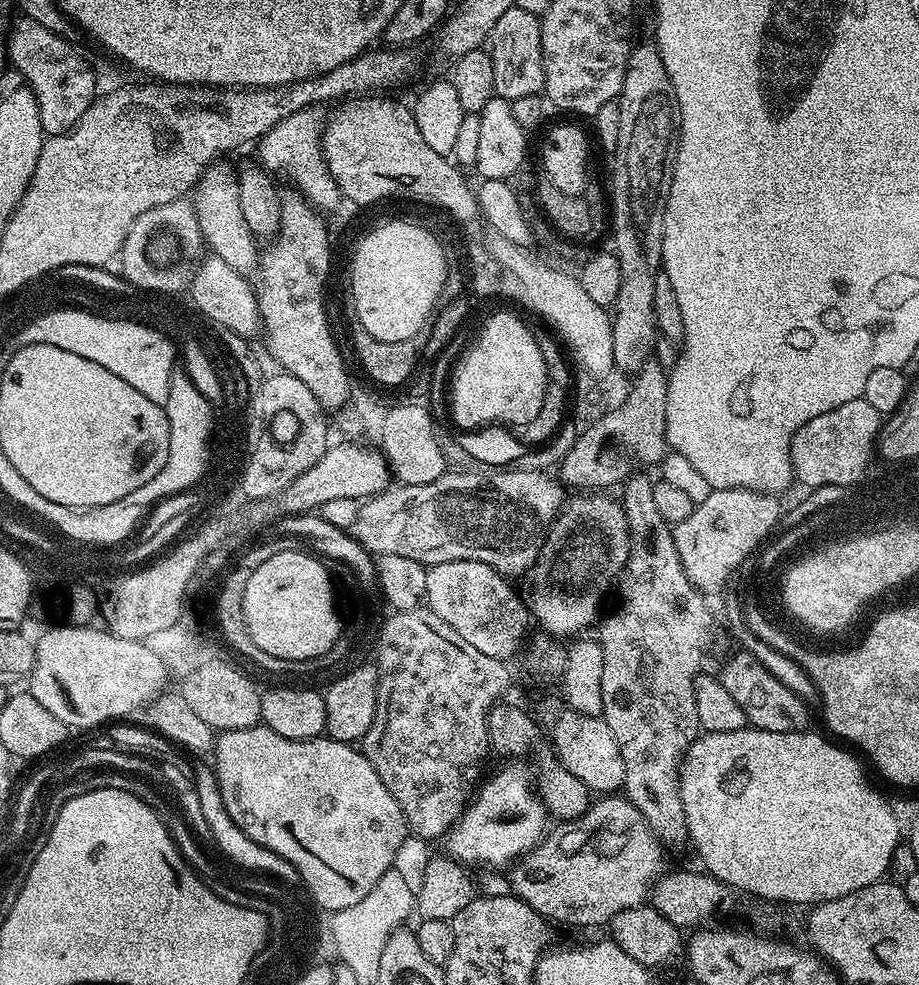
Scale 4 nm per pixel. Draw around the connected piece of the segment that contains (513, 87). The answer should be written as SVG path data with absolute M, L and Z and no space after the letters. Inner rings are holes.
M512 7L498 18L490 37L490 53L493 60L493 90L503 100L526 98L526 94L544 91L542 70L542 30L540 17L521 8Z

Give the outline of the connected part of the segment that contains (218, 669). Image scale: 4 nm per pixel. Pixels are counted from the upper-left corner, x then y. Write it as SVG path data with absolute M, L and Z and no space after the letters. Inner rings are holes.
M219 658L206 663L198 670L183 677L182 694L186 702L190 702L194 714L202 718L214 730L225 732L226 730L242 730L253 728L261 723L260 697L261 689L256 689L256 684L244 672L239 672L232 664L227 664L224 658Z

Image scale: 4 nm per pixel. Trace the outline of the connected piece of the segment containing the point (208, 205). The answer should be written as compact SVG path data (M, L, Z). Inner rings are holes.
M227 160L211 162L204 170L196 187L190 194L190 203L195 210L195 217L198 218L198 226L203 243L213 255L222 258L226 265L233 267L246 278L252 277L259 269L259 249L256 248L256 237L249 226L246 225L246 218L242 215L241 202L238 197L237 169L231 166Z

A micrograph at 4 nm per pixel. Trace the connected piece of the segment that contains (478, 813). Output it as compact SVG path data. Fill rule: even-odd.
M523 763L506 764L508 765L501 772L494 773L492 777L489 775L479 785L468 809L462 813L456 825L447 832L447 855L454 860L459 860L461 865L481 864L484 868L505 867L504 869L507 869L525 852L531 852L546 835L550 817L540 800L537 789L530 786L530 772L528 776L527 770L520 765Z

